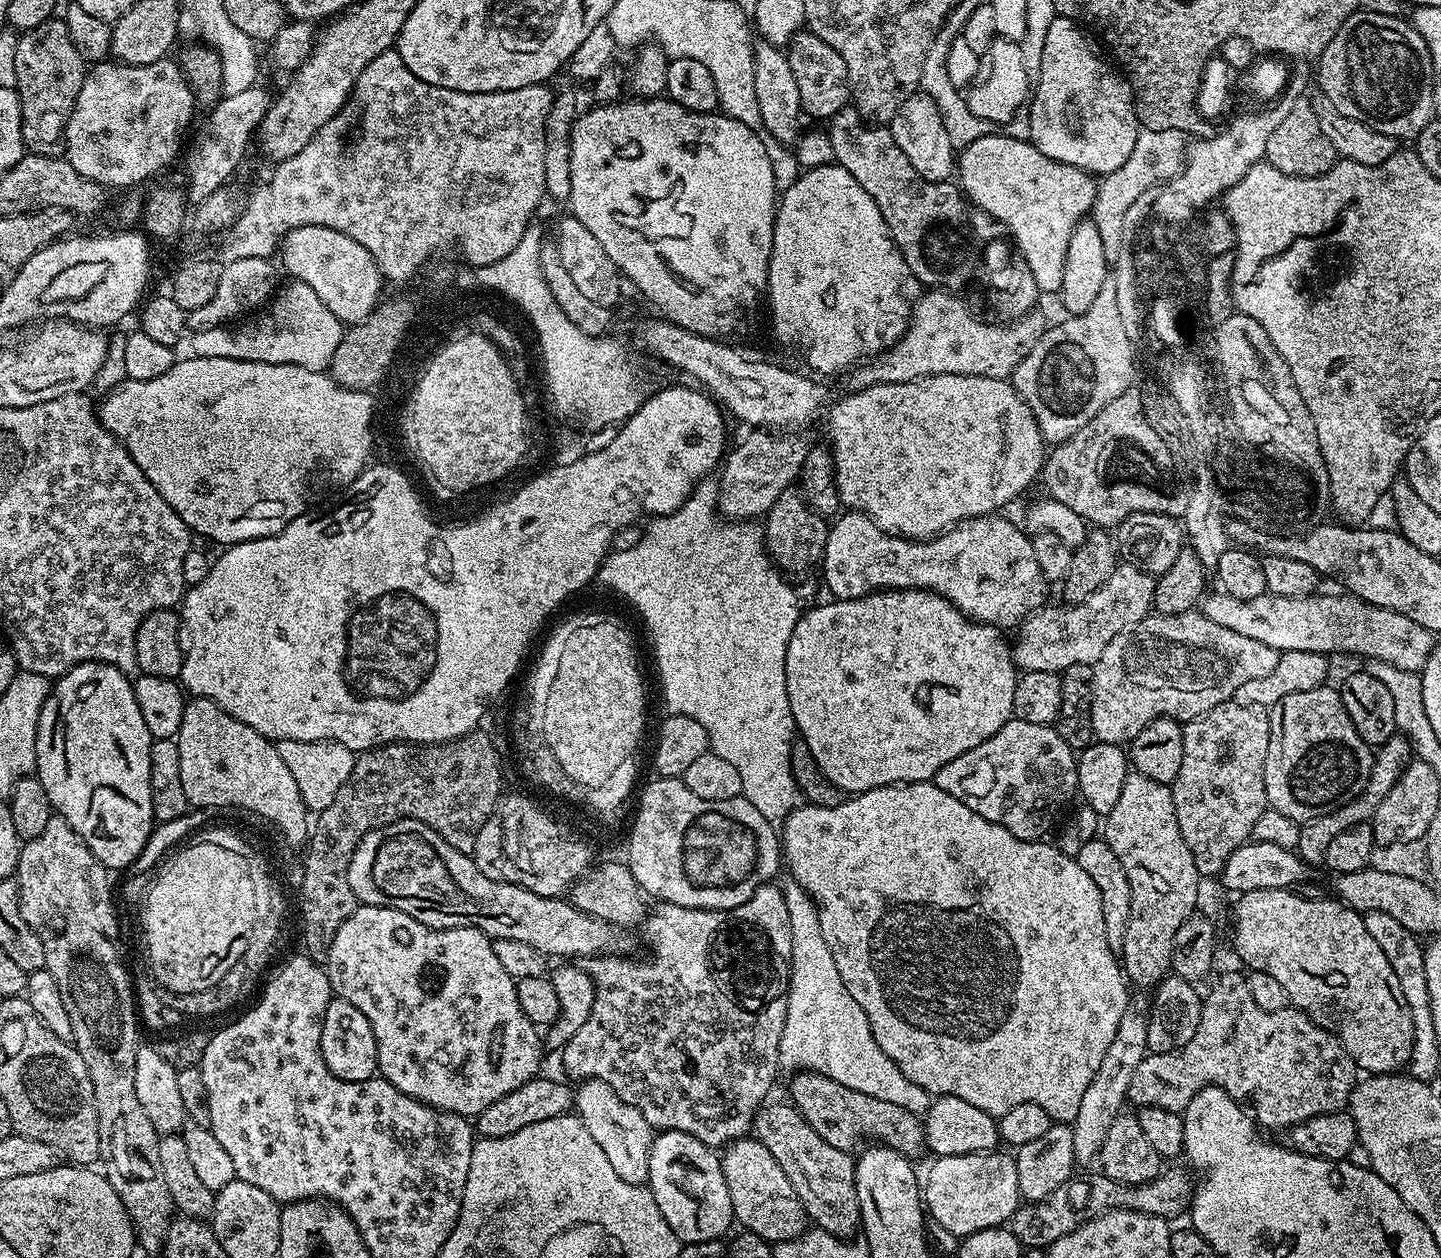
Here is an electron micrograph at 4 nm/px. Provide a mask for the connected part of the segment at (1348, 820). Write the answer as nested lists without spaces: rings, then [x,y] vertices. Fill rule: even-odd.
[[[1397,734],[1390,737],[1386,743],[1379,745],[1372,762],[1372,773],[1364,787],[1364,793],[1361,796],[1355,796],[1349,804],[1344,804],[1341,808],[1336,808],[1313,820],[1305,820],[1300,824],[1300,837],[1295,851],[1303,858],[1304,863],[1309,866],[1323,865],[1326,850],[1335,836],[1342,834],[1342,830],[1350,830],[1350,826],[1355,824],[1369,823],[1376,812],[1376,807],[1382,802],[1382,798],[1386,798],[1386,794],[1390,794],[1394,782],[1398,782],[1398,778],[1404,773],[1404,769],[1408,767],[1413,756],[1414,749],[1407,736]]]

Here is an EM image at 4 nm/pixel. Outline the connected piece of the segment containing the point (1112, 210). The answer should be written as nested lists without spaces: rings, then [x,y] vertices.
[[[1142,130],[1134,142],[1134,151],[1130,153],[1130,158],[1126,158],[1126,162],[1122,162],[1118,170],[1099,181],[1090,218],[1094,226],[1098,226],[1098,234],[1102,237],[1102,247],[1106,250],[1106,262],[1109,266],[1115,265],[1119,258],[1118,246],[1121,245],[1126,210],[1130,209],[1144,191],[1173,181],[1183,170],[1186,151],[1184,140],[1185,133],[1178,130]]]

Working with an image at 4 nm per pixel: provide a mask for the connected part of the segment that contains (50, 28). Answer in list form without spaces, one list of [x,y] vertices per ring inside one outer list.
[[[64,19],[47,20],[42,26],[34,26],[34,30],[23,33],[18,39],[14,63],[18,69],[15,89],[20,95],[23,147],[33,156],[63,157],[66,126],[86,75],[86,61],[74,50]]]

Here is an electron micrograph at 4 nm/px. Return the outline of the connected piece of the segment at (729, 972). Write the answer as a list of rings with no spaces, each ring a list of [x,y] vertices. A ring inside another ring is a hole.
[[[772,882],[762,885],[753,891],[752,897],[745,904],[725,912],[687,908],[684,904],[657,903],[657,908],[647,913],[642,924],[642,928],[648,931],[648,948],[652,951],[649,960],[627,960],[630,958],[624,954],[605,954],[599,958],[589,959],[586,971],[596,986],[594,1006],[590,1010],[590,1018],[582,1022],[582,1030],[578,1030],[578,1034],[574,1034],[574,1038],[570,1038],[562,1049],[564,1068],[576,1082],[606,1082],[624,1102],[630,1102],[630,1106],[637,1108],[642,1118],[646,1118],[646,1122],[654,1130],[684,1131],[715,1150],[723,1149],[733,1140],[745,1139],[756,1124],[756,1113],[769,1099],[768,1091],[776,1080],[776,1068],[781,1067],[780,1043],[788,1005],[792,935],[790,914],[786,910],[784,897],[785,889],[775,888],[774,885]]]

